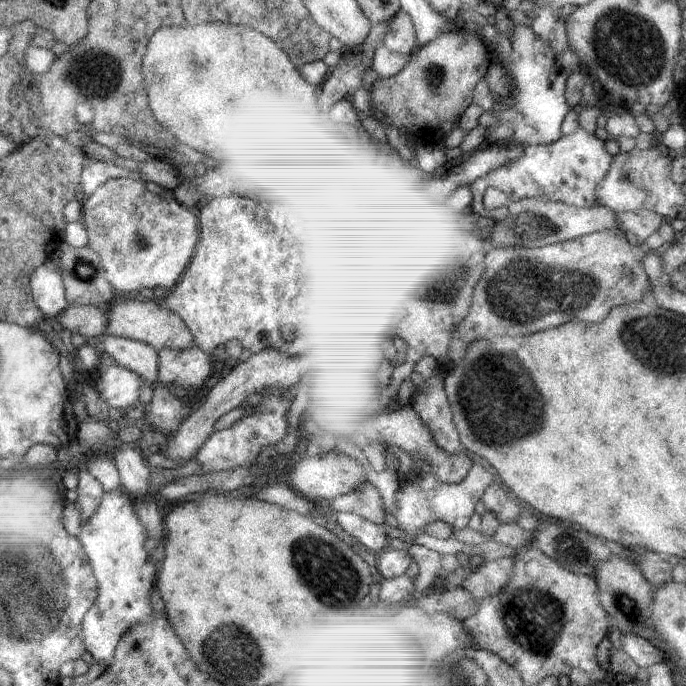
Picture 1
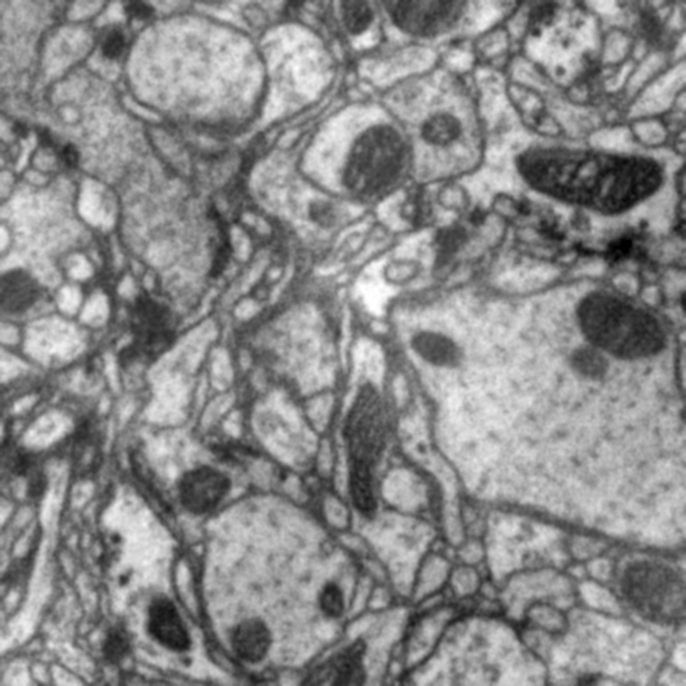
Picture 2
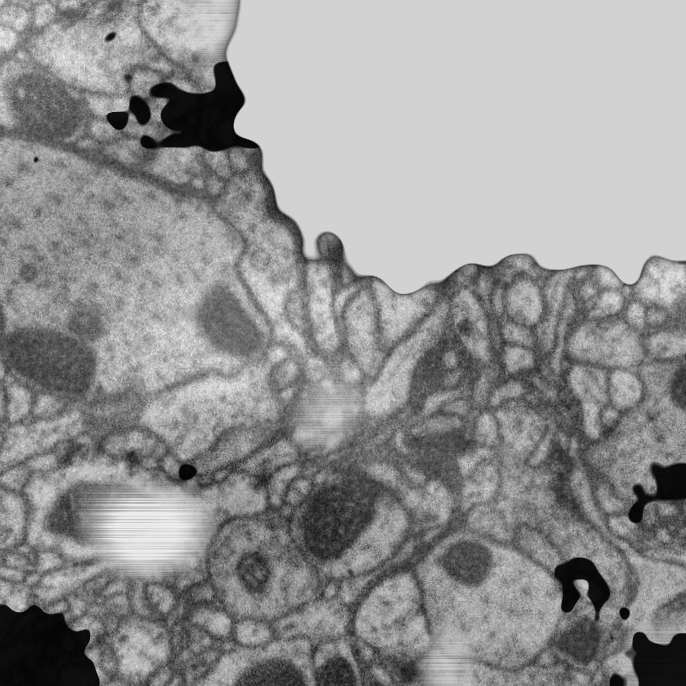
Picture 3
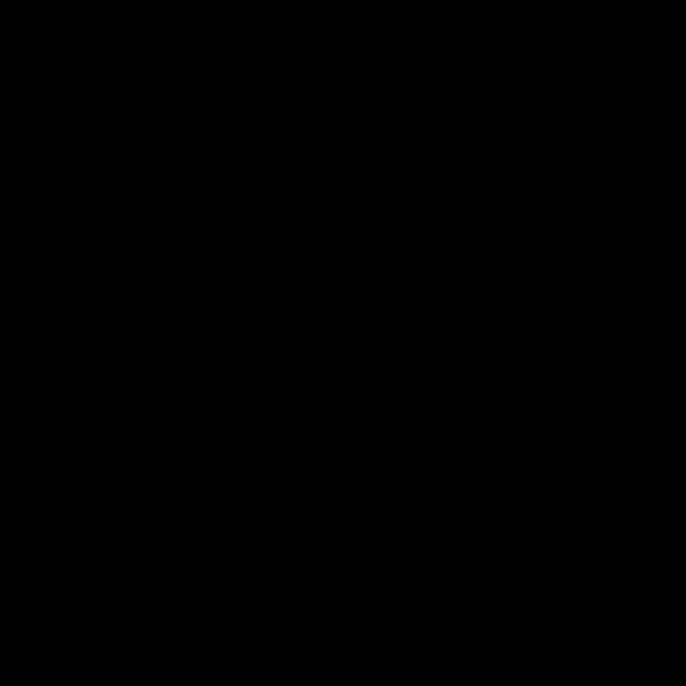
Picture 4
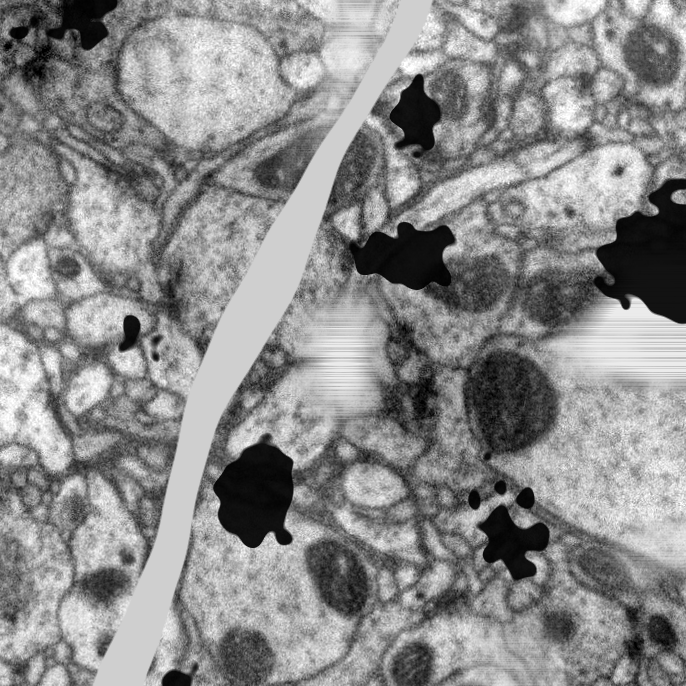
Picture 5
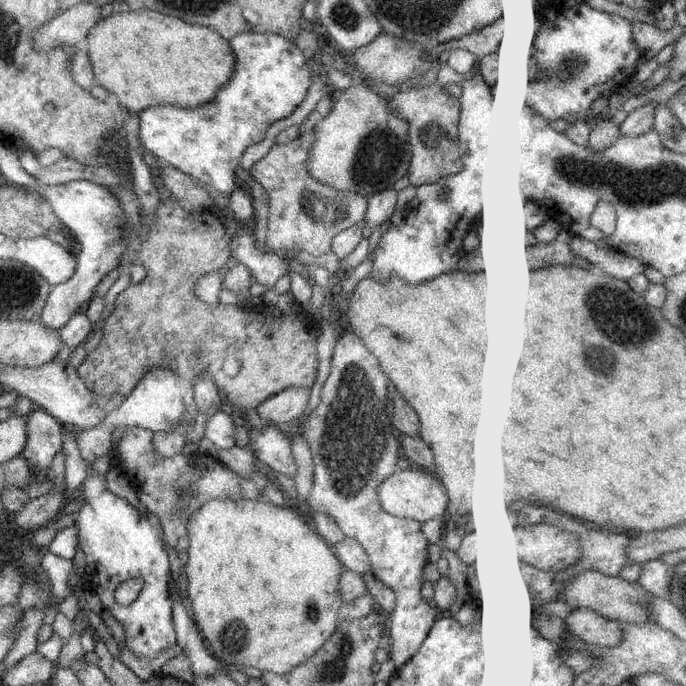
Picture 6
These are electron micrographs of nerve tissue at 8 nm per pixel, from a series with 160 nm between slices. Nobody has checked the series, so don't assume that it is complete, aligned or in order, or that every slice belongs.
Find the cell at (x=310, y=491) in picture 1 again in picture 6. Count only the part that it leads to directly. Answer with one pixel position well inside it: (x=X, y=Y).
(x=409, y=493)

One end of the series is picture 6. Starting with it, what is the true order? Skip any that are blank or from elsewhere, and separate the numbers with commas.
6, 2, 3, 5, 1

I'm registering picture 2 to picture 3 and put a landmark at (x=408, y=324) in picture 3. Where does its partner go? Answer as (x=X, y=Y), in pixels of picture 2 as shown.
(x=278, y=360)

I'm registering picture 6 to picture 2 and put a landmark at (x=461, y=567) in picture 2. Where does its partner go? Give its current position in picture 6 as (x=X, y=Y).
(x=446, y=567)

